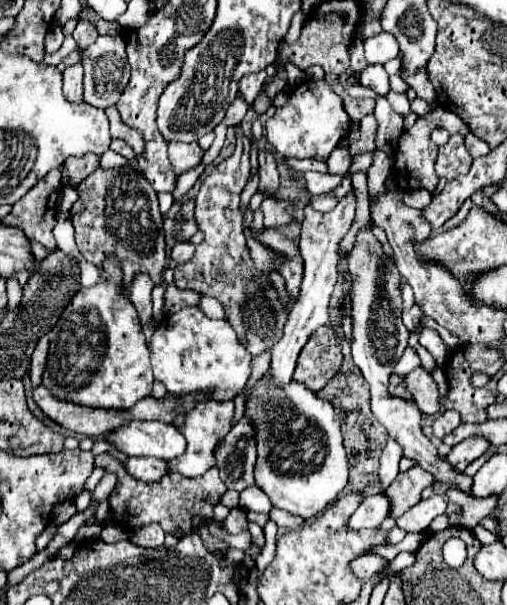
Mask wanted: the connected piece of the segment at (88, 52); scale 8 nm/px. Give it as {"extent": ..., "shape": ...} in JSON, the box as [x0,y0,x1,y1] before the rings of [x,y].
{"extent":[83,35,131,109],"shape":[[[105,35],[105,37],[97,37],[97,41],[85,49],[83,55],[83,67],[85,67],[85,103],[105,109],[109,105],[115,105],[119,95],[123,93],[123,89],[129,83],[131,77],[131,67],[129,67],[129,59],[125,55],[125,39],[121,35]]]}

